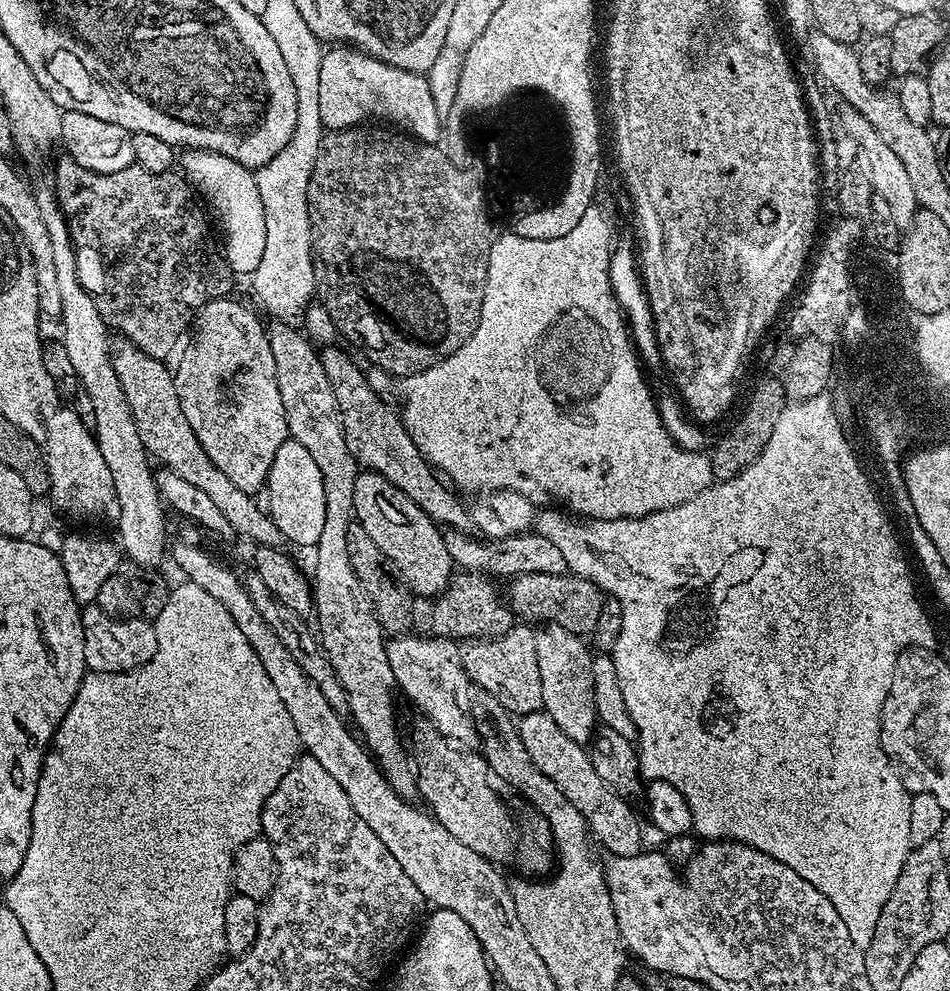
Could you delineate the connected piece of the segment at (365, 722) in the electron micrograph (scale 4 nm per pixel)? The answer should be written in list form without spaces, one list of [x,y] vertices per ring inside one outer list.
[[[280,330],[284,332],[268,332],[268,341],[270,342],[270,350],[274,354],[274,362],[276,363],[276,377],[278,378],[278,390],[282,394],[282,406],[286,414],[286,422],[288,423],[288,435],[293,440],[302,442],[302,446],[306,446],[306,450],[310,450],[311,456],[314,457],[314,463],[318,466],[318,470],[322,470],[322,490],[326,490],[326,523],[322,525],[322,538],[318,538],[314,549],[316,555],[316,580],[314,576],[314,587],[312,588],[312,599],[314,601],[314,617],[320,623],[320,630],[318,628],[318,639],[323,653],[328,657],[329,662],[333,666],[333,670],[337,674],[342,686],[349,695],[351,721],[356,722],[359,735],[362,737],[363,743],[366,745],[367,751],[374,757],[379,769],[384,773],[384,779],[387,780],[388,785],[400,796],[405,798],[412,798],[417,795],[416,791],[416,773],[413,765],[410,763],[410,756],[404,753],[404,748],[400,745],[400,736],[396,733],[396,708],[392,705],[392,695],[397,695],[398,687],[394,670],[390,668],[388,661],[388,645],[386,643],[386,633],[381,628],[376,611],[372,609],[371,604],[368,603],[368,595],[364,592],[364,588],[358,582],[358,578],[354,574],[354,566],[350,566],[350,550],[346,550],[346,530],[350,530],[350,526],[354,523],[354,482],[356,481],[356,473],[358,465],[356,457],[350,454],[349,448],[346,446],[346,438],[342,430],[342,422],[340,421],[340,411],[338,410],[338,402],[334,398],[334,390],[330,390],[330,378],[326,378],[326,370],[322,370],[322,362],[320,361],[320,353],[314,347],[313,341],[309,340],[303,331],[297,330]]]

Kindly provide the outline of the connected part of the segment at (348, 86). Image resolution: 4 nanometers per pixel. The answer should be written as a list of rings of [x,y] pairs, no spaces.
[[[332,46],[325,51],[319,75],[319,114],[328,130],[354,128],[365,122],[387,122],[425,144],[436,144],[442,136],[442,117],[430,94],[427,75],[390,66],[352,46]]]

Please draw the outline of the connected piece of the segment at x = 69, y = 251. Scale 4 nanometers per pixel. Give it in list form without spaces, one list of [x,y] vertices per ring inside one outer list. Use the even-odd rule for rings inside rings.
[[[37,187],[35,194],[38,210],[42,210],[42,222],[46,222],[46,231],[50,234],[50,243],[54,249],[56,277],[62,297],[62,314],[58,318],[59,323],[64,323],[62,341],[73,366],[72,373],[94,405],[94,422],[91,427],[98,442],[98,450],[102,450],[102,458],[106,458],[110,478],[114,478],[119,506],[116,527],[120,534],[118,535],[120,548],[131,563],[157,567],[163,556],[165,559],[168,546],[164,522],[165,509],[157,490],[153,461],[148,451],[144,449],[142,434],[138,434],[130,402],[126,402],[126,390],[122,390],[122,382],[118,382],[118,374],[114,374],[112,348],[110,343],[108,344],[110,329],[105,324],[102,314],[98,314],[94,298],[90,298],[90,294],[78,278],[76,247],[72,244],[72,235],[68,233],[68,220],[56,203],[53,189]]]

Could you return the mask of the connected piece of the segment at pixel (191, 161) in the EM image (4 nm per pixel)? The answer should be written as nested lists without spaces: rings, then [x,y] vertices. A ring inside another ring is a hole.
[[[190,148],[181,151],[178,164],[183,175],[190,181],[193,189],[206,201],[207,207],[216,211],[220,224],[224,227],[225,240],[222,240],[224,259],[232,267],[233,273],[251,274],[262,262],[262,250],[266,250],[266,224],[264,207],[256,173],[242,166],[229,156],[220,152],[210,152],[207,148]]]

